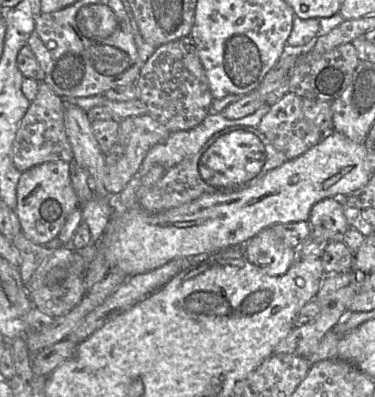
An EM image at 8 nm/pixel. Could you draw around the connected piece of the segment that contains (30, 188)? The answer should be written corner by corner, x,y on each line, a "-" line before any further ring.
45,162
23,172
17,185
16,214
21,232
32,242
45,245
55,239
68,215
79,206
70,178
70,162

